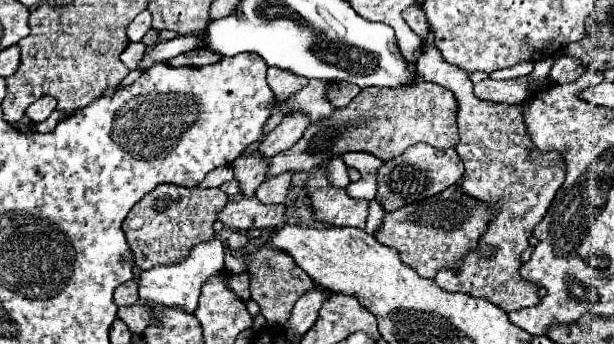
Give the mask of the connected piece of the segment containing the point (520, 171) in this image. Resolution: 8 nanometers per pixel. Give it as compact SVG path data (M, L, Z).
M431 44L423 48L417 60L417 74L427 82L445 86L455 94L459 104L457 110L457 132L459 144L457 154L465 164L465 174L459 188L493 208L493 220L481 234L477 246L461 258L459 268L441 268L435 274L435 284L449 292L465 292L477 298L491 300L499 308L511 312L527 306L535 306L539 296L539 286L521 278L521 254L529 246L529 236L533 228L545 216L555 192L563 184L565 170L561 164L561 154L537 152L525 136L525 124L521 124L521 104L507 106L487 100L479 100L473 94L473 82L465 70L443 60L441 52Z

